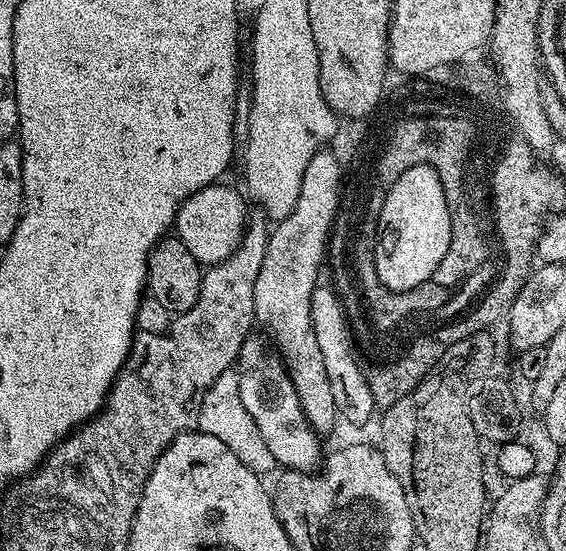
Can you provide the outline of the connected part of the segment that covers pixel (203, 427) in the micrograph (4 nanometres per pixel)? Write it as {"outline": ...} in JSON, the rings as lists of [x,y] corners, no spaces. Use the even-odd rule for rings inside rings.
{"outline":[[[232,370],[221,374],[221,378],[217,378],[213,386],[203,395],[197,413],[197,428],[198,431],[213,434],[213,438],[225,442],[225,446],[229,446],[229,450],[233,450],[233,454],[237,454],[237,458],[241,458],[241,462],[249,466],[249,470],[260,474],[276,471],[277,465],[273,453],[265,444],[265,438],[261,436],[261,430],[257,428],[253,414],[249,414],[245,402],[241,400],[238,371]]]}

